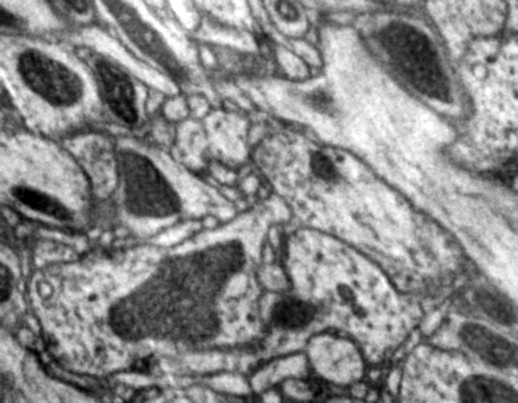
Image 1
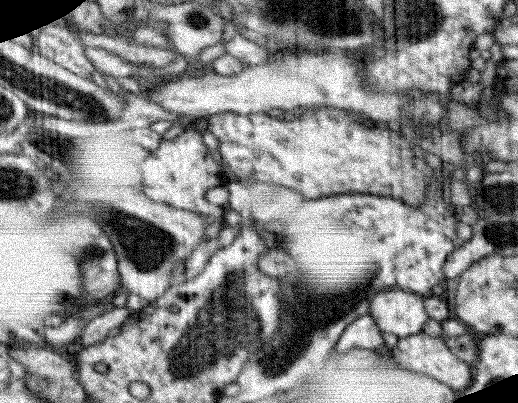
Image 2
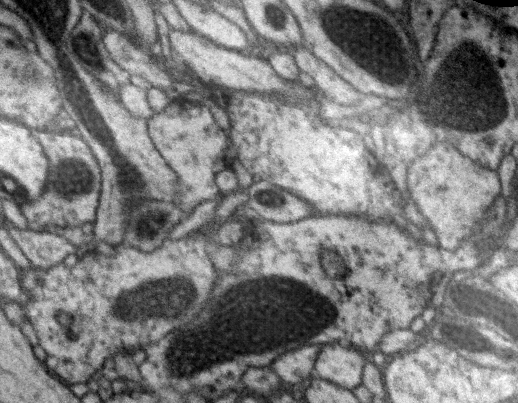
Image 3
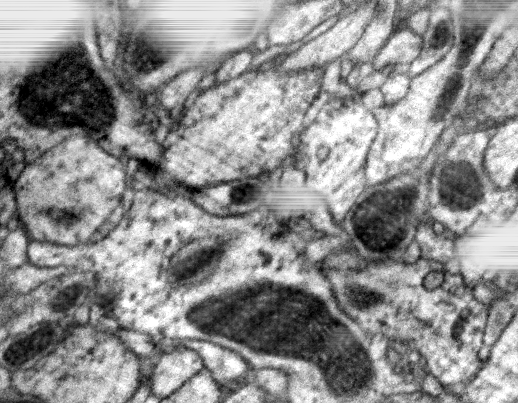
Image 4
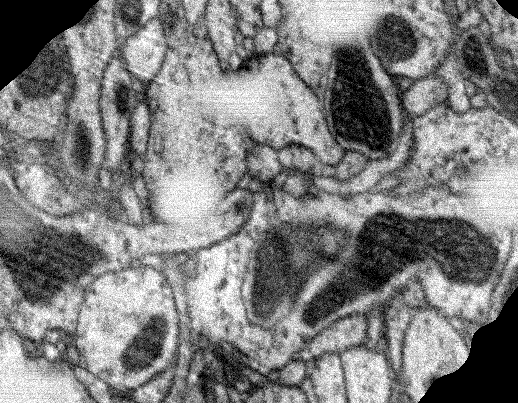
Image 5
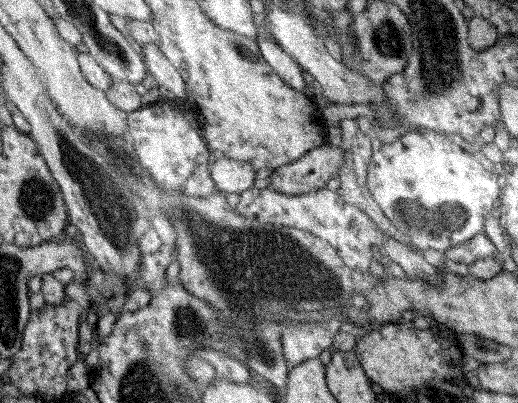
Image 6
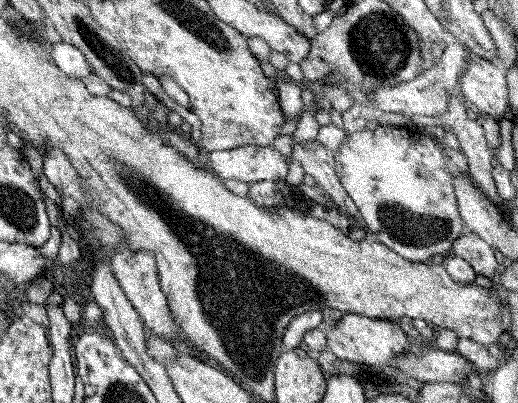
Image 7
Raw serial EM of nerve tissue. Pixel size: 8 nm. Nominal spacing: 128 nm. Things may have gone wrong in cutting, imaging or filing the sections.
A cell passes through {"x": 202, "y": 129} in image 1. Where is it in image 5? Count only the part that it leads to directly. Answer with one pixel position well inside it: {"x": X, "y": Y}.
{"x": 280, "y": 110}

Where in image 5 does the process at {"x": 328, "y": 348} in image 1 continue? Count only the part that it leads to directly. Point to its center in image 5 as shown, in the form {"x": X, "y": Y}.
{"x": 328, "y": 381}

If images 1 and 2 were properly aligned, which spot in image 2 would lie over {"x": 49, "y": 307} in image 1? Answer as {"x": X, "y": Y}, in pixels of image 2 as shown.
{"x": 115, "y": 387}

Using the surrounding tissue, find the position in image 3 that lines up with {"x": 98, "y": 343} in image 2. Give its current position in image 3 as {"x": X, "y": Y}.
{"x": 53, "y": 260}

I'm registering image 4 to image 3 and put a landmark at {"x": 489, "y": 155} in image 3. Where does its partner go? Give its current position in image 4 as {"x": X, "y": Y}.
{"x": 28, "y": 155}

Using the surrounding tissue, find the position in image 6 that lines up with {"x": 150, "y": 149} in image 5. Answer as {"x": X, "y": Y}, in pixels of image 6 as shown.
{"x": 293, "y": 86}

